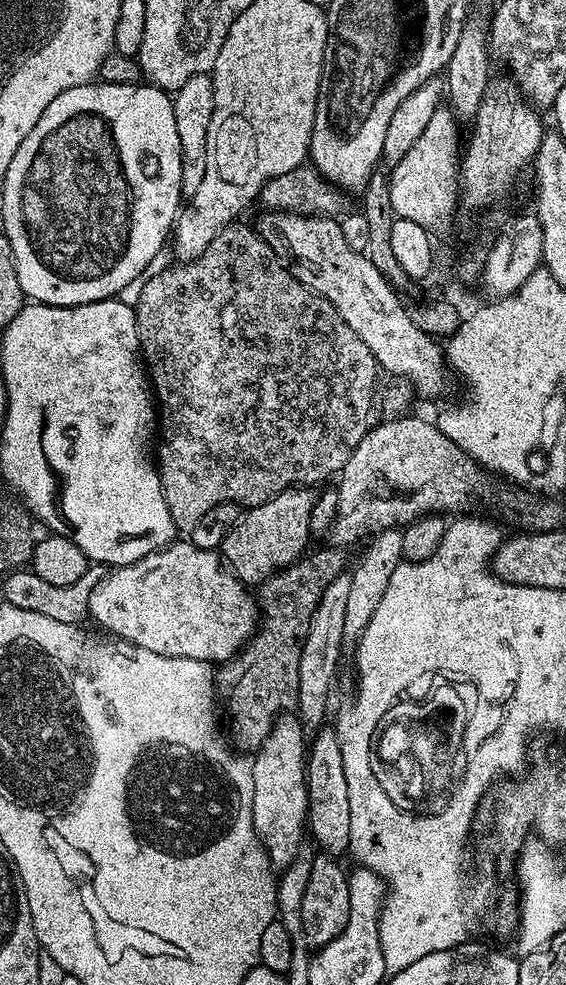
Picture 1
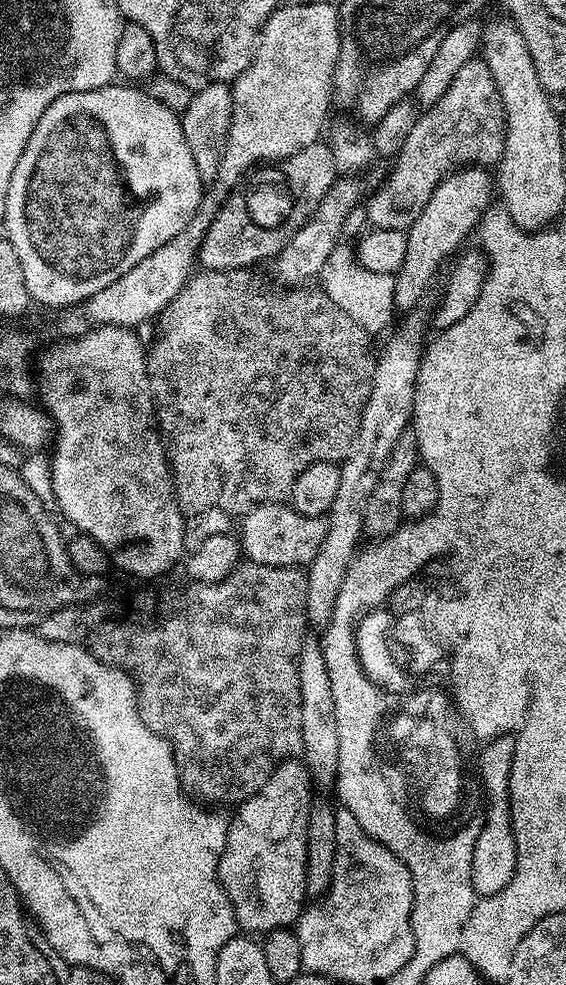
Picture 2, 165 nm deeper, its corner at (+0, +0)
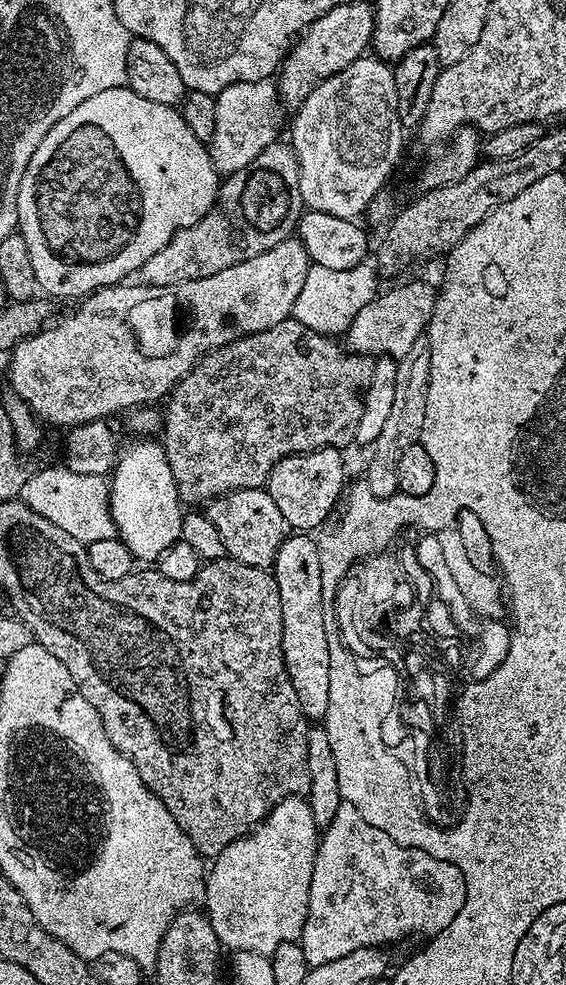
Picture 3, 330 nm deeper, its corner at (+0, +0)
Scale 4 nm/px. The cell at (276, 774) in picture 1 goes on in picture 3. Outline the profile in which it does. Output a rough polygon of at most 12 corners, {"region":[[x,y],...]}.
{"region":[[287,796],[216,855],[202,904],[225,949],[299,941],[318,829]]}

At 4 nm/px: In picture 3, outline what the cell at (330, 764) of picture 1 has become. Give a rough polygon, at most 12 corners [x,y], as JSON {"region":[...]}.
{"region":[[320,545],[276,555],[282,654],[302,714],[330,706]]}

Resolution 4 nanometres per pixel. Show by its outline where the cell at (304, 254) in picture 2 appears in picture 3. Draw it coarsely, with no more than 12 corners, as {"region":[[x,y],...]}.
{"region":[[289,238],[210,278],[98,288],[12,349],[45,425],[163,401],[292,316]]}

